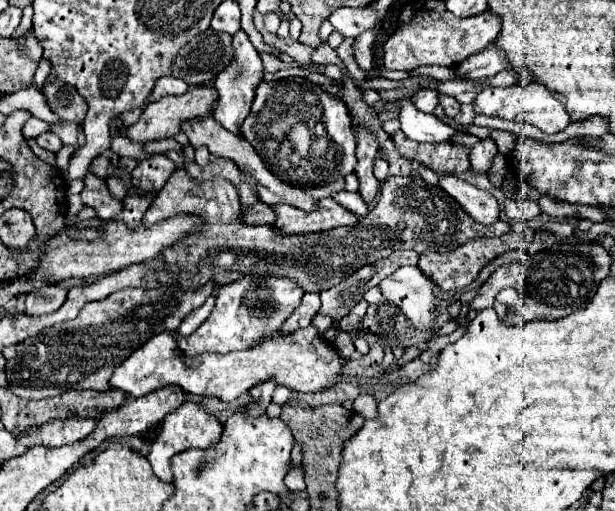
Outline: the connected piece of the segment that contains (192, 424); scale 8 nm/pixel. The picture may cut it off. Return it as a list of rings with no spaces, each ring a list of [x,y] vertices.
[[[195,403],[181,405],[177,411],[173,411],[171,415],[167,415],[163,419],[163,429],[161,429],[157,441],[151,445],[147,459],[153,467],[153,473],[159,479],[163,479],[165,483],[173,483],[171,457],[181,453],[181,451],[187,451],[187,449],[211,449],[211,447],[215,447],[215,443],[219,443],[219,439],[221,439],[221,429],[223,429],[223,425],[219,425],[213,415],[207,415],[207,411],[201,411],[199,405],[195,405]]]

